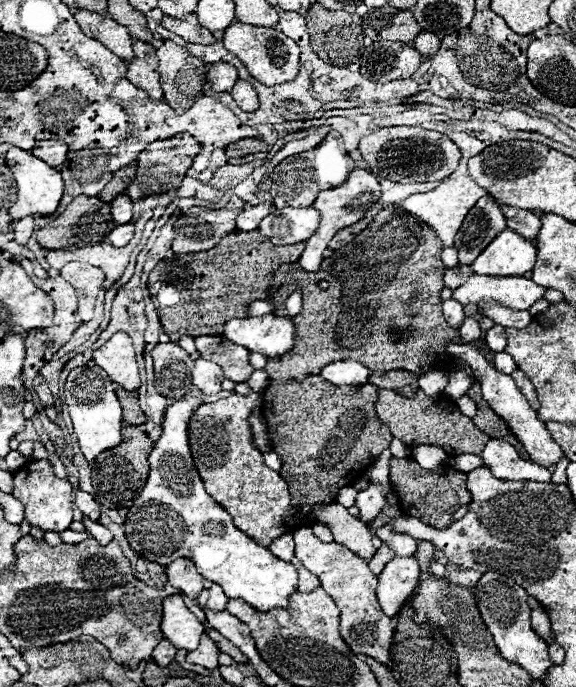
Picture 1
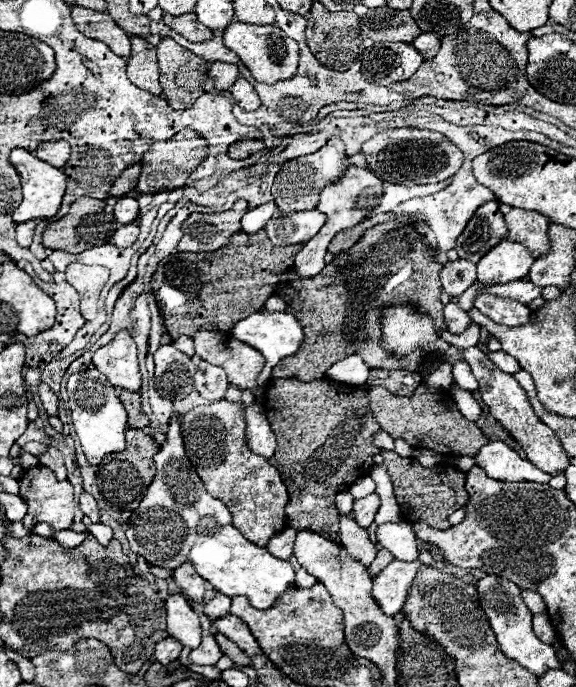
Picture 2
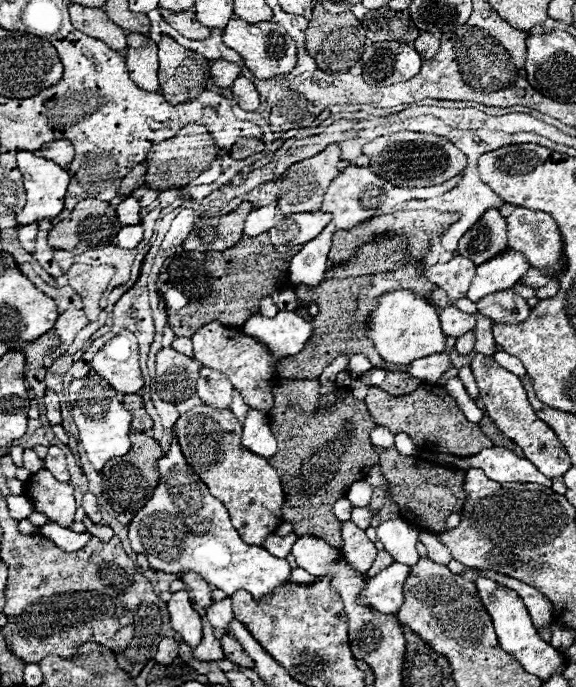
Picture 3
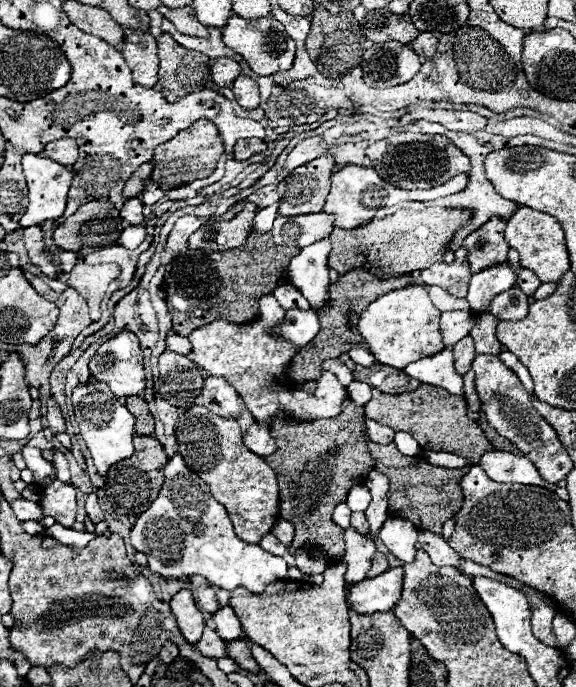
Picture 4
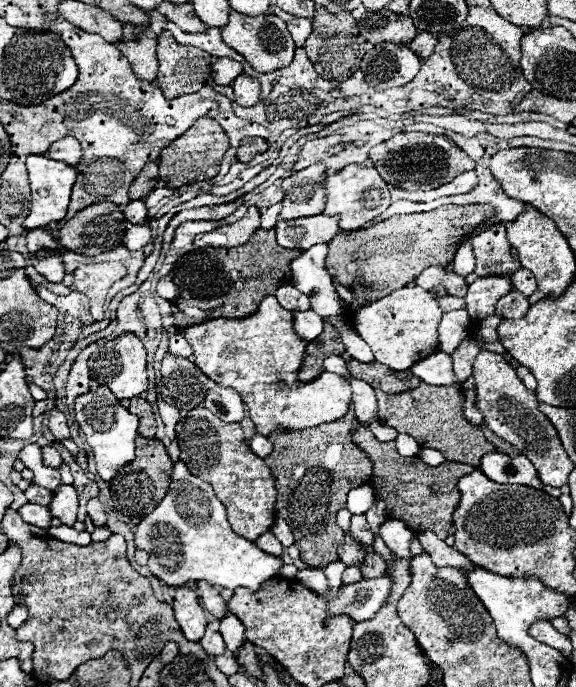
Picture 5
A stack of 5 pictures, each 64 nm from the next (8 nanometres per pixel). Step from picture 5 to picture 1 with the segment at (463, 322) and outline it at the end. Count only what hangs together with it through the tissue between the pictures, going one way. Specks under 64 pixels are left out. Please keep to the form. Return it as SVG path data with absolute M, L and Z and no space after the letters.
M446 300L446 302L442 302L442 310L444 310L444 318L446 318L446 322L452 326L452 328L456 328L456 330L460 330L460 324L464 322L464 306L460 304L460 302L456 302L456 300Z

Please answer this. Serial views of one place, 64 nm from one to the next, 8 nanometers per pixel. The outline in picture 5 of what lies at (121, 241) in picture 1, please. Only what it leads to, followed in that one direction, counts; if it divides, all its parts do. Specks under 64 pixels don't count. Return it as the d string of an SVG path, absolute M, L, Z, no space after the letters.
M132 226L128 232L126 232L126 238L124 238L124 246L128 250L140 250L144 248L152 238L152 232L150 232L150 226Z

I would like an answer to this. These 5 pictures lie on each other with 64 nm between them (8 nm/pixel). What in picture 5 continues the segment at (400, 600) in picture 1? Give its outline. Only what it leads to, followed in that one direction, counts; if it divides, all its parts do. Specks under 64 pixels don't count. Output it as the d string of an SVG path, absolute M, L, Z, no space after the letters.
M388 576L376 580L360 580L356 584L340 586L340 592L328 596L328 614L338 616L344 614L352 622L370 620L388 598L392 580Z

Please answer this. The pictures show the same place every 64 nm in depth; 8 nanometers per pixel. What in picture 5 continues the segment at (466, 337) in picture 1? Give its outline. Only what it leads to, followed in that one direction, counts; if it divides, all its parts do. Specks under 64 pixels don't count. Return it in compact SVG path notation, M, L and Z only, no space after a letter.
M466 338L458 348L456 352L452 354L452 360L454 360L454 374L456 374L456 380L460 384L464 384L464 380L468 380L472 376L472 364L474 364L474 358L480 354L480 346L472 340L472 338Z

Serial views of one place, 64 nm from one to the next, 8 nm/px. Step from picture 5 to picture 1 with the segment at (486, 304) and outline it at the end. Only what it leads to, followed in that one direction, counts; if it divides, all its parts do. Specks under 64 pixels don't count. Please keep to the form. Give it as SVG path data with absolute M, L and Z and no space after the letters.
M502 230L476 258L472 270L480 276L524 276L536 262L536 248L512 230Z

